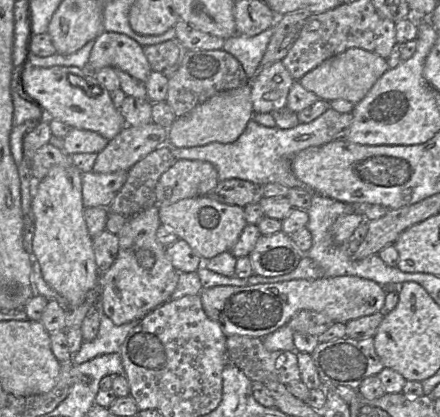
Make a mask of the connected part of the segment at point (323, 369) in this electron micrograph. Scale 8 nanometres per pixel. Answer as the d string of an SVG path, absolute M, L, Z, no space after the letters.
M352 338L333 339L319 343L311 353L321 383L347 386L358 390L360 384L370 376L377 376L384 365L376 353L373 338L356 340Z

